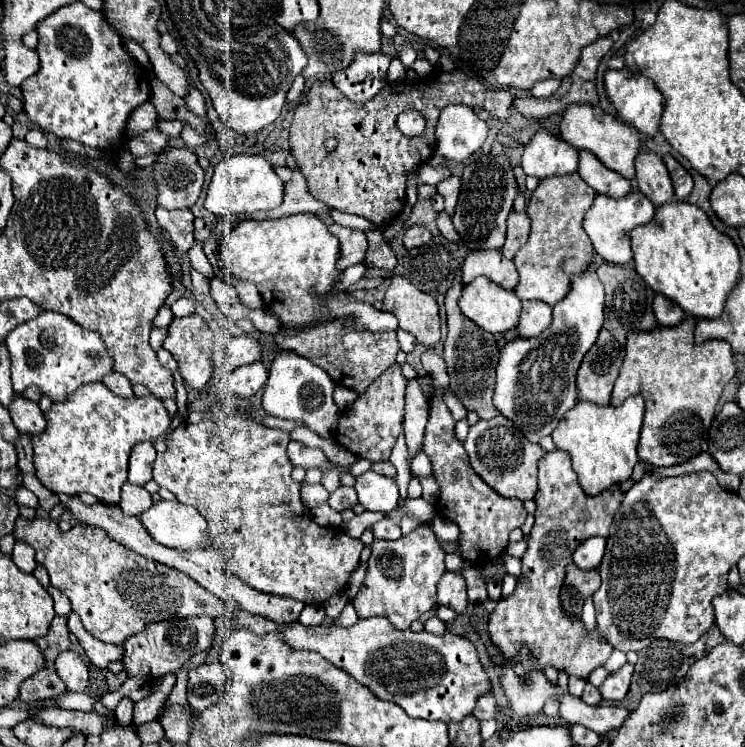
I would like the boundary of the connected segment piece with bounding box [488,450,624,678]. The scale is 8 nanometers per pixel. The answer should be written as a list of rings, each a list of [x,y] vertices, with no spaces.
[[[554,450],[540,460],[538,492],[536,492],[536,522],[530,532],[528,550],[522,556],[522,574],[512,596],[498,600],[490,614],[492,642],[502,650],[504,658],[512,658],[516,650],[526,644],[538,658],[540,666],[554,664],[566,674],[588,678],[588,674],[602,666],[612,646],[606,644],[598,632],[588,636],[584,624],[576,618],[568,618],[560,608],[560,588],[566,576],[566,566],[572,562],[574,550],[590,536],[608,536],[624,492],[620,486],[612,486],[598,496],[588,496],[580,488],[576,474],[570,466],[568,452]]]

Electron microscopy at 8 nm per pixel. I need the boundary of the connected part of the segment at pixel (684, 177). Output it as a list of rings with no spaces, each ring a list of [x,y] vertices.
[[[664,156],[662,158],[668,172],[670,172],[670,178],[672,178],[672,184],[674,184],[674,194],[678,196],[678,200],[684,200],[692,194],[692,188],[694,188],[694,180],[692,180],[692,174],[674,158],[674,156]]]

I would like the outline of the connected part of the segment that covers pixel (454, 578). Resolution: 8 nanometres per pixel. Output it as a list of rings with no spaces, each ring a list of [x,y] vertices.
[[[446,572],[438,582],[438,604],[450,606],[456,614],[462,614],[468,600],[466,600],[466,582],[462,574]]]

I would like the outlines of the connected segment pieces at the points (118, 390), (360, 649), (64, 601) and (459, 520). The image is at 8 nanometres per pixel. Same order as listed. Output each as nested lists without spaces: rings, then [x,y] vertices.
[[[114,372],[114,374],[108,374],[104,378],[104,384],[118,396],[122,398],[134,398],[134,390],[132,390],[132,384],[128,382],[128,378],[124,378],[124,374],[120,372]]]
[[[368,618],[358,620],[350,628],[290,622],[278,634],[294,650],[306,648],[322,654],[368,686],[378,698],[402,706],[412,718],[460,722],[472,714],[476,698],[490,692],[490,680],[478,662],[474,644],[450,632],[434,636],[428,632],[396,630],[386,618]]]
[[[48,586],[48,592],[50,592],[50,596],[54,598],[56,614],[58,614],[58,616],[68,616],[68,612],[70,612],[70,602],[68,602],[68,598],[60,592],[60,588]]]
[[[430,400],[430,418],[426,424],[424,434],[424,448],[422,452],[432,462],[434,478],[440,484],[440,514],[460,528],[458,538],[458,554],[468,560],[470,564],[486,564],[496,560],[508,546],[508,534],[514,528],[520,528],[526,520],[526,510],[520,500],[504,498],[496,494],[470,466],[468,466],[468,454],[464,450],[464,444],[456,440],[454,434],[456,420],[452,418],[450,410],[442,400]]]

